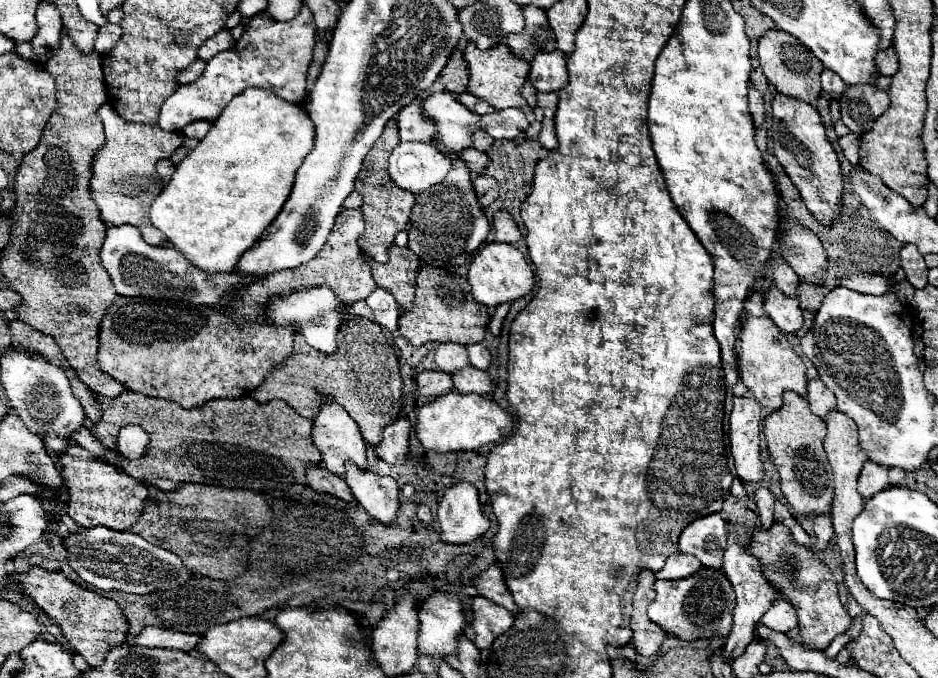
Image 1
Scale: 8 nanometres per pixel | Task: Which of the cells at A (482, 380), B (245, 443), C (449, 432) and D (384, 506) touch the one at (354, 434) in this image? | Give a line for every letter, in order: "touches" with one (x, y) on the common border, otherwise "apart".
A: apart
B: touches (314, 443)
C: apart
D: touches (355, 463)

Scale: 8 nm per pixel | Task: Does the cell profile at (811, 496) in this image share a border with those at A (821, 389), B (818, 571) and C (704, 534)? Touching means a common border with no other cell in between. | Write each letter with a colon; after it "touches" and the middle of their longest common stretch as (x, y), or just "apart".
A: touches (809, 408)
B: apart
C: apart

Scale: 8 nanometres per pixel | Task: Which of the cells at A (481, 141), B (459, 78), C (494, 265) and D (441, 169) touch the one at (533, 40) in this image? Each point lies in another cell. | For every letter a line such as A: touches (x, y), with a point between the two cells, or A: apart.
A: apart
B: apart
C: apart
D: apart

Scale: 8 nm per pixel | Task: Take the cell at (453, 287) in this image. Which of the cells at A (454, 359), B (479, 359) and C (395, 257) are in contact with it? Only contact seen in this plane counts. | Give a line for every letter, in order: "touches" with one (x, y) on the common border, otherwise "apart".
A: touches (452, 342)
B: touches (473, 343)
C: touches (414, 291)

